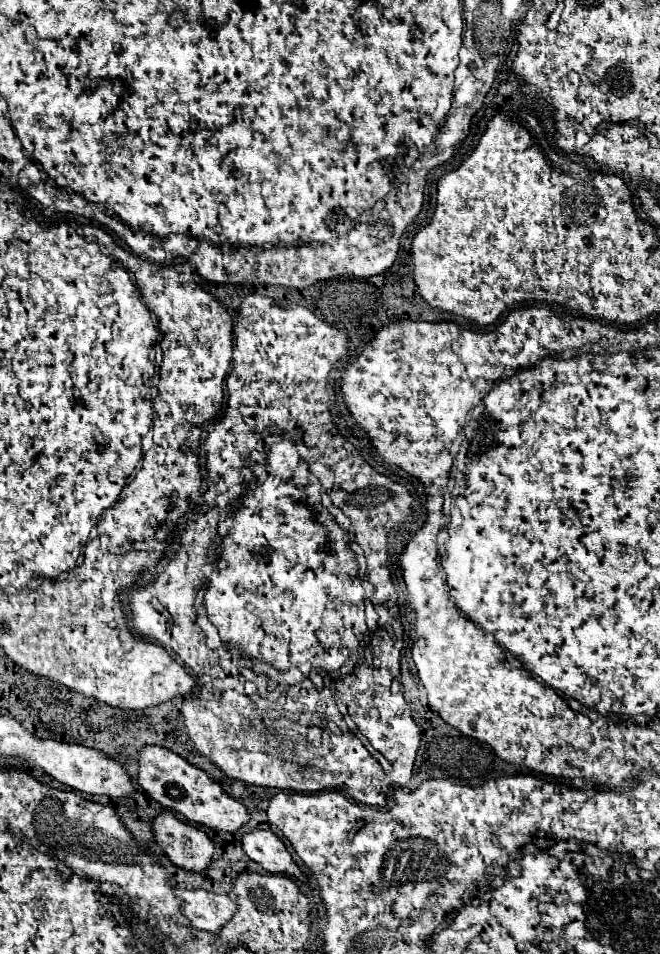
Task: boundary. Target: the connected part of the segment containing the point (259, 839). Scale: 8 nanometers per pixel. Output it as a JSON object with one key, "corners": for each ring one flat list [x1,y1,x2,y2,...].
{"corners":[[251,831,243,837,243,849,249,859,257,861,267,873,285,873,293,879,307,881,307,875,297,867,283,841,271,831]]}

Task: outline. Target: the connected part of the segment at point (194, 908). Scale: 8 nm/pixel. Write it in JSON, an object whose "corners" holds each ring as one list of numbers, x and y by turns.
{"corners":[[175,889,175,895,185,901,183,913,191,921,191,925,209,933,219,933,219,929,227,925,239,909,239,905,229,899,229,895,217,895,211,891]]}

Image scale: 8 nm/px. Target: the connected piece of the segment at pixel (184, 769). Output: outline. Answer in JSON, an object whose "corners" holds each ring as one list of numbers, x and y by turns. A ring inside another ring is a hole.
{"corners":[[155,745,141,749,137,783,159,805,163,805,169,811,181,813,185,819,193,823,219,829,219,831,227,831,227,833,235,833,249,821,247,807,241,801,229,797,221,789,221,785,215,783,205,771,193,767,191,763,187,763,183,757,179,757,177,753,169,749,155,747]]}

